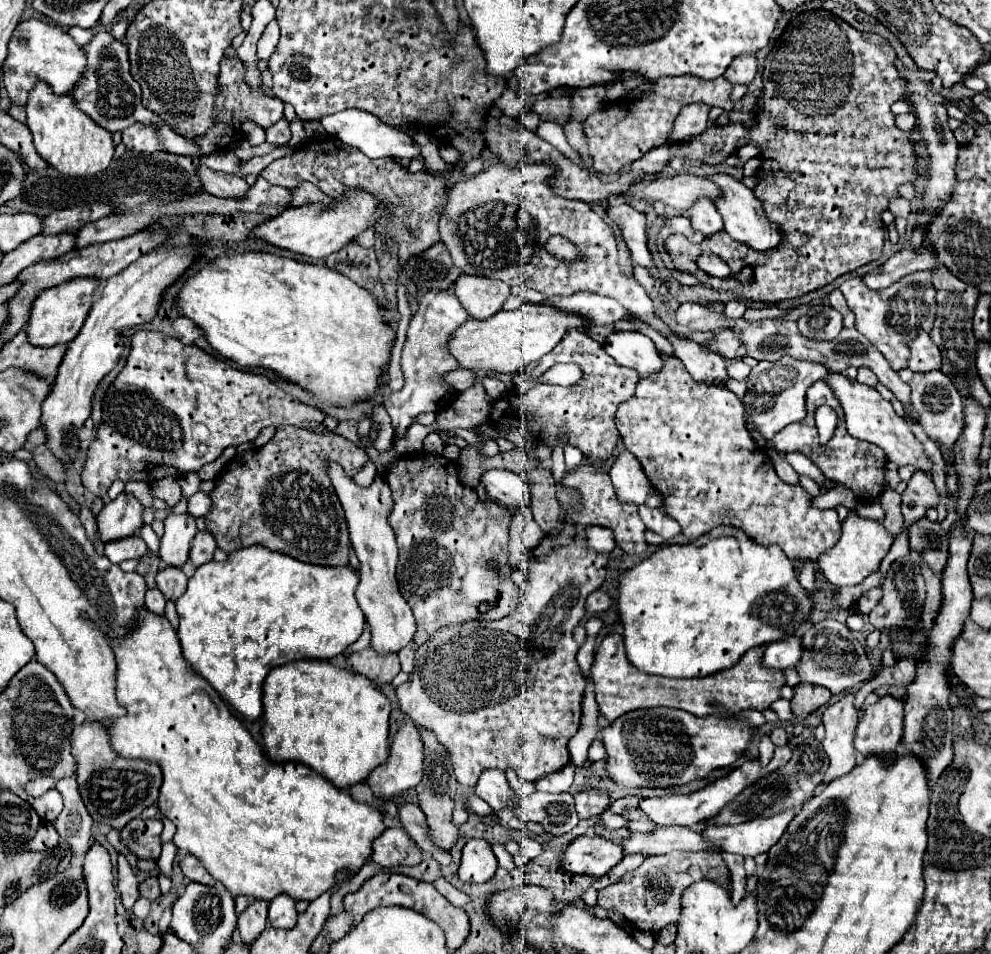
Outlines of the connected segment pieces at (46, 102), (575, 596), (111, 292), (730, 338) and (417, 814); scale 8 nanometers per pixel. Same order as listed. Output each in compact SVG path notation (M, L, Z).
M39 82L31 90L27 100L27 126L33 134L33 142L37 152L47 160L53 168L69 176L91 176L105 170L113 158L113 142L111 132L93 124L85 112L79 112L71 94L55 96L47 84Z
M581 466L577 470L571 470L565 474L563 478L563 484L567 488L575 488L581 492L581 512L579 514L571 514L567 510L563 510L561 518L565 522L565 528L561 532L555 532L555 534L547 534L545 540L531 552L531 556L521 562L521 570L525 572L529 584L523 588L523 600L517 604L517 608L501 618L501 620L495 620L495 622L485 622L485 620L475 620L475 622L461 622L461 624L453 624L449 628L441 628L431 640L427 640L425 644L421 644L415 652L415 670L409 674L409 680L405 684L401 684L397 688L397 698L399 698L399 704L401 704L401 710L405 714L411 716L411 720L427 730L433 730L437 740L447 748L447 752L451 754L451 764L453 764L453 772L457 776L457 782L461 786L475 786L479 774L487 768L509 768L513 766L519 774L521 780L527 780L527 782L537 782L539 778L547 776L547 774L553 774L553 772L559 772L561 768L565 768L569 762L571 762L571 756L569 756L569 750L567 750L567 742L569 738L579 730L579 722L581 722L581 702L583 702L583 692L585 692L585 686L587 686L587 680L583 680L583 674L579 672L579 664L575 664L575 656L577 656L577 648L579 644L573 640L573 628L579 624L579 620L585 616L585 602L587 602L587 596L597 590L601 584L603 584L603 576L605 576L605 568L607 568L607 560L609 560L609 554L597 554L593 552L591 548L587 548L585 544L585 534L583 534L583 528L585 526L591 526L591 524L597 524L597 526L607 526L607 528L613 528L613 534L615 534L615 542L619 548L623 548L623 552L627 554L643 554L647 550L647 542L645 542L645 524L641 522L639 518L639 512L637 512L637 506L635 504L623 504L617 500L615 496L615 490L613 490L613 484L611 484L611 478L607 472L599 472L591 466Z
M191 246L151 250L143 254L139 260L135 260L127 270L107 280L103 298L95 302L77 338L69 342L69 348L63 356L57 378L53 380L51 390L43 400L41 428L47 434L45 446L61 464L69 464L71 460L77 460L77 454L79 454L77 432L83 428L85 420L91 414L91 398L93 398L95 386L101 382L101 378L109 370L117 366L119 356L123 352L123 342L119 338L119 332L125 328L151 322L157 314L161 292L167 286L171 286L193 264L195 256L197 256L197 250Z
M719 332L707 348L725 358L743 358L747 354L747 348L735 340L735 332Z
M403 804L403 806L399 808L399 816L401 816L403 828L407 830L407 834L417 842L417 846L419 846L423 852L431 854L441 866L445 866L445 864L451 862L451 854L449 854L449 852L443 852L443 850L439 850L439 848L435 848L435 842L429 838L423 810L421 810L417 804Z

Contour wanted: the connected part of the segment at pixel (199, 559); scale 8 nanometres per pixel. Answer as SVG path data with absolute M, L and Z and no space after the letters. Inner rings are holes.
M203 530L203 532L197 532L197 536L193 538L193 546L191 546L191 552L189 552L189 560L195 564L195 566L201 566L209 560L213 560L213 552L215 552L217 544L215 544L215 538Z

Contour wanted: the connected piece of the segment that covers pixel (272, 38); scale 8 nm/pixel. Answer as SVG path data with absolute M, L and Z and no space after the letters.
M273 20L271 24L267 24L259 44L257 44L257 56L259 60L269 60L271 54L275 52L275 46L277 46L277 40L279 40L279 24L277 20Z

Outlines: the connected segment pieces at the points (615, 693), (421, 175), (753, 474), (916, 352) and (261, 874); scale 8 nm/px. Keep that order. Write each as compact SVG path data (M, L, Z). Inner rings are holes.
M609 634L599 644L595 660L591 666L591 682L595 688L595 698L599 702L601 714L607 722L615 722L619 716L639 708L651 706L671 706L687 710L695 716L711 716L719 712L741 712L741 710L765 710L779 698L779 688L785 684L785 678L779 670L767 670L761 666L763 648L753 648L745 652L733 668L721 670L707 678L663 678L639 672L625 654L625 644L621 634Z
M315 138L303 142L299 148L295 148L293 154L287 154L279 160L273 160L261 176L275 186L283 188L295 188L301 180L313 182L323 194L329 198L339 198L343 194L343 188L347 186L359 186L367 192L373 192L383 200L383 204L389 204L393 210L393 222L391 222L391 234L397 236L399 240L399 282L397 285L398 311L401 319L398 322L396 331L396 340L394 342L391 359L389 364L389 383L390 389L395 392L399 391L404 385L404 377L400 366L401 354L406 341L407 330L412 317L409 299L415 298L419 288L417 284L407 278L405 274L405 264L419 256L419 252L425 252L433 244L439 242L439 212L443 214L443 208L447 204L447 180L441 174L431 174L427 170L421 170L417 174L407 172L397 160L393 158L377 158L371 160L357 148L345 146L335 138ZM405 286L405 287L404 287ZM407 288L407 295L406 289Z
M661 356L663 368L655 376L639 380L635 396L619 406L615 424L625 448L637 456L651 486L663 496L667 514L679 522L687 540L697 540L701 534L729 524L743 528L761 546L777 544L793 562L817 560L839 538L837 512L813 508L811 496L803 486L791 486L775 474L771 460L759 450L745 428L745 410L737 394L729 388L719 388L719 384L695 384L677 356Z
M919 332L919 336L909 344L911 348L911 358L909 358L909 368L913 372L931 372L941 368L941 352L935 348L935 342L927 332Z
M139 606L135 610L135 616L127 628L127 632L121 638L109 638L109 644L115 652L115 662L117 662L117 700L119 704L127 710L125 716L111 720L111 724L107 726L107 734L111 740L111 746L119 752L119 756L123 758L139 758L145 762L155 762L161 768L163 774L163 784L159 788L159 798L157 798L157 806L161 816L167 816L175 826L177 826L177 834L173 838L173 844L189 854L193 854L207 870L209 874L219 880L233 896L247 896L247 898L261 898L261 900L273 900L277 894L289 894L295 900L315 900L319 894L327 892L335 880L337 880L337 872L343 868L349 870L359 870L369 858L371 858L371 842L373 838L377 838L385 826L383 826L383 816L377 808L355 802L345 790L335 788L329 780L325 780L321 774L317 774L315 770L299 764L299 762L271 762L267 758L267 754L263 752L261 744L257 744L253 740L253 736L249 734L249 730L231 714L231 710L227 708L227 704L219 698L219 694L207 684L207 680L203 680L201 676L197 676L183 660L181 656L181 646L179 646L179 638L175 628L171 626L171 622L161 616L151 612L147 606Z

